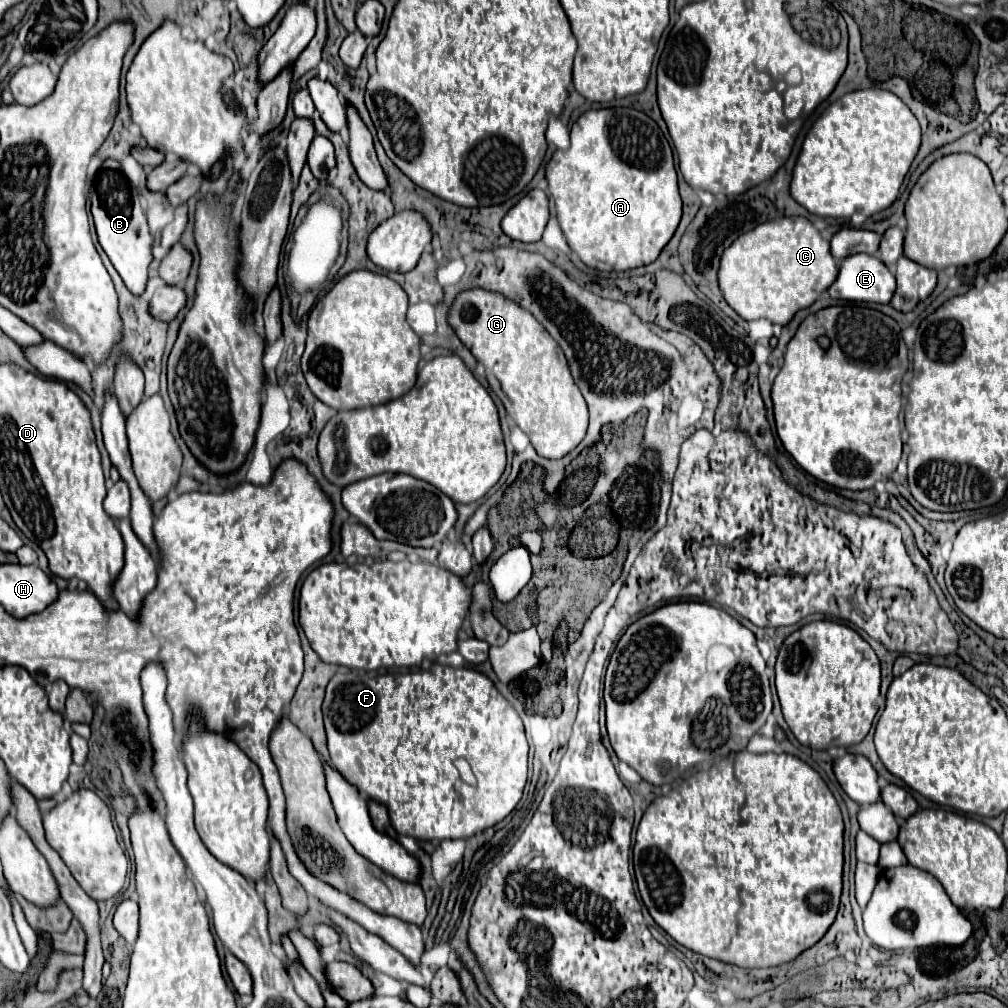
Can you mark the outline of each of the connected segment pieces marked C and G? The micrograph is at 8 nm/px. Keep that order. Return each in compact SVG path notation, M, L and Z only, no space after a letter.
M794 216L760 224L742 234L720 260L718 282L726 302L744 318L766 318L786 326L798 310L810 308L838 278L838 264L830 254L830 242L812 226L810 220Z
M470 288L470 290L462 290L454 298L448 310L448 324L452 326L456 336L462 340L462 344L472 352L472 356L480 364L484 364L490 388L502 400L508 416L516 422L516 426L520 426L528 434L532 446L536 448L540 456L562 458L582 442L588 428L586 400L580 394L570 374L562 348L556 344L554 338L548 336L546 328L542 328L528 310L520 308L520 304L512 302L500 292Z

